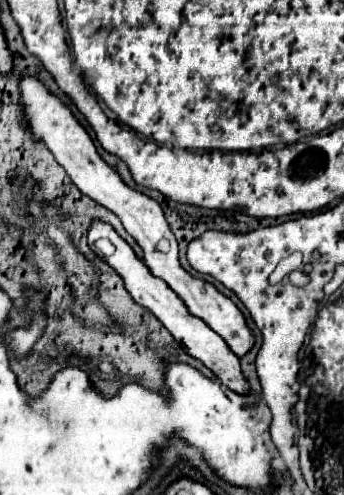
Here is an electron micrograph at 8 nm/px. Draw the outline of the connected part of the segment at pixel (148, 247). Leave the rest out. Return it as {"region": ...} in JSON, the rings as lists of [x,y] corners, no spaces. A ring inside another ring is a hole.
{"region":[[[37,78],[21,80],[21,100],[23,100],[23,108],[29,116],[31,132],[45,142],[45,146],[53,152],[55,160],[65,168],[69,178],[75,182],[75,186],[83,194],[91,196],[93,200],[97,200],[99,204],[103,204],[105,208],[109,208],[111,212],[115,212],[121,218],[125,230],[143,248],[143,260],[145,260],[145,264],[149,264],[151,272],[157,278],[165,280],[179,294],[179,298],[187,304],[189,312],[193,316],[199,316],[201,320],[205,320],[227,342],[227,346],[237,356],[247,354],[253,346],[253,336],[245,324],[245,316],[235,306],[235,302],[231,298],[227,298],[225,294],[221,294],[211,282],[205,282],[205,280],[191,276],[189,272],[183,270],[183,266],[179,264],[177,238],[171,232],[169,222],[165,220],[161,204],[143,192],[129,188],[121,180],[119,172],[99,156],[91,136],[77,122],[77,118],[71,114],[71,110],[57,96],[53,96]],[[163,242],[169,242],[169,246],[163,248]]]}

